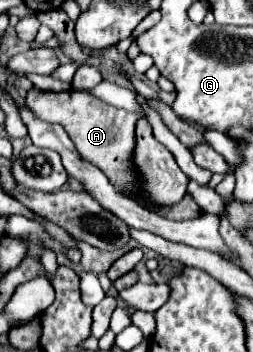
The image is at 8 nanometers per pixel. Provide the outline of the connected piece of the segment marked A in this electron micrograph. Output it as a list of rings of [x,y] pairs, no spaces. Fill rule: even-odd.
[[[32,87],[26,95],[26,105],[40,121],[62,125],[64,131],[68,133],[68,137],[72,139],[72,143],[76,145],[76,151],[80,153],[80,157],[84,161],[90,161],[92,165],[100,167],[100,171],[104,171],[104,175],[108,175],[108,181],[116,187],[116,191],[120,191],[120,195],[128,195],[134,203],[140,203],[140,207],[152,211],[152,213],[164,215],[166,219],[174,219],[174,221],[192,219],[202,213],[202,209],[196,205],[196,201],[192,199],[190,193],[180,203],[174,203],[174,205],[158,205],[158,203],[142,199],[142,191],[140,191],[142,175],[138,173],[138,169],[134,165],[134,147],[136,147],[134,129],[136,129],[136,121],[140,119],[136,113],[112,107],[112,105],[104,103],[102,99],[96,99],[92,93],[76,91],[76,89],[42,91],[42,89]]]

